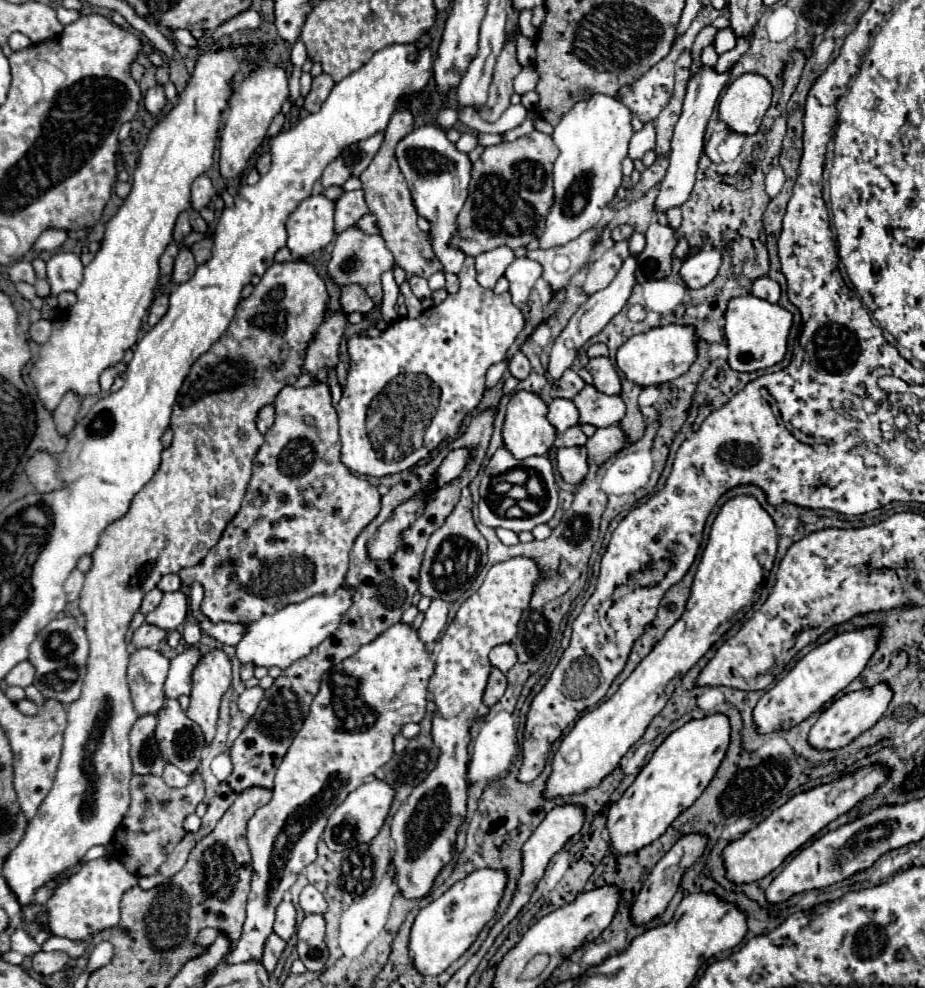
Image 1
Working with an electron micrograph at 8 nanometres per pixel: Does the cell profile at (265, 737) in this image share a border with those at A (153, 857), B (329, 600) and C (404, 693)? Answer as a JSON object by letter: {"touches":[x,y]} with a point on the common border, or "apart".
{"A":{"touches":[165,859]},"B":{"touches":[330,635]},"C":{"touches":[318,691]}}

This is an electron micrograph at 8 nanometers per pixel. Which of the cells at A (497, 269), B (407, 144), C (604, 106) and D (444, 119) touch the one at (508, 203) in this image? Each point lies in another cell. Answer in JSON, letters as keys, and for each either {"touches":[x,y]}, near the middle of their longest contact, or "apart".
{"A":{"touches":[496,247]},"B":{"touches":[459,212]},"C":{"touches":[552,184]},"D":"apart"}

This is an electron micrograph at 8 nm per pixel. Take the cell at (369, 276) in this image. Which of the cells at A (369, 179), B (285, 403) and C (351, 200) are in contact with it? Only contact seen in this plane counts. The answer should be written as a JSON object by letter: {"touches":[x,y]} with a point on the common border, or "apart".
{"A":{"touches":[388,249]},"B":"apart","C":{"touches":[345,229]}}

